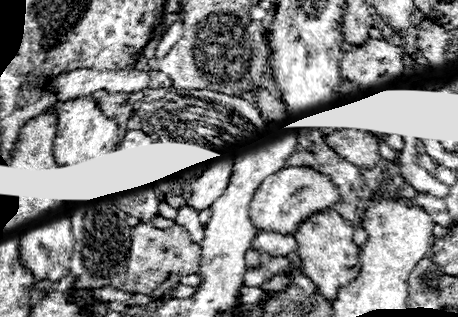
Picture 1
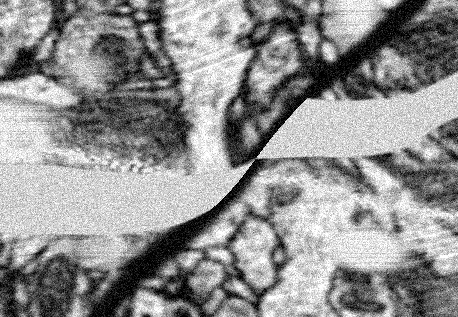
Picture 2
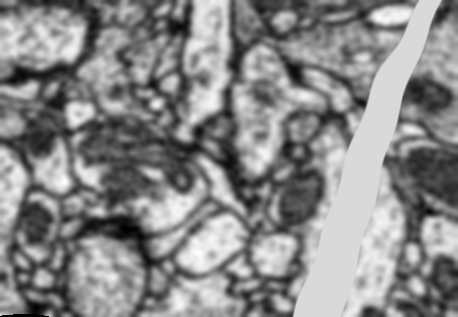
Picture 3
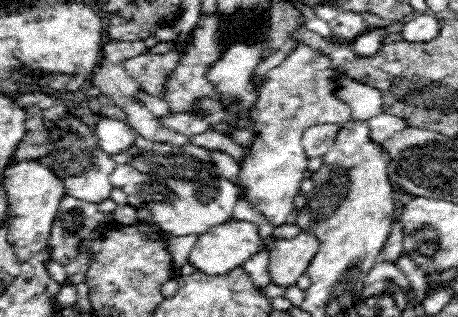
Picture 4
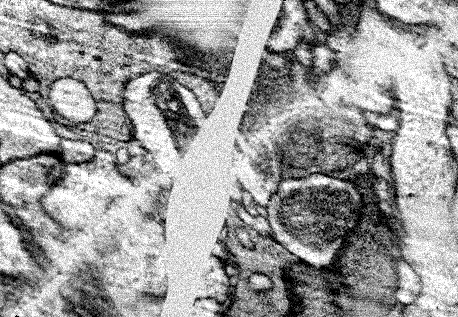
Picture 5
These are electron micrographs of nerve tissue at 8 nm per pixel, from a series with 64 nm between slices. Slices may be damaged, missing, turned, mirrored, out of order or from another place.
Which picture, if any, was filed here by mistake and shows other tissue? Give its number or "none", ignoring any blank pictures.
5

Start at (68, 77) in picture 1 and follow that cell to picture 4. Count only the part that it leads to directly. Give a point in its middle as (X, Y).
(114, 136)

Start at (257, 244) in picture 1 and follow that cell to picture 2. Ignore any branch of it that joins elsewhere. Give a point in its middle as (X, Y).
(223, 255)

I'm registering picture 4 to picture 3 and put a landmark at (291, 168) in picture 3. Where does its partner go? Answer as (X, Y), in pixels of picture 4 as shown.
(317, 177)

